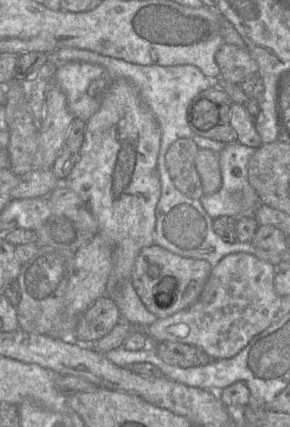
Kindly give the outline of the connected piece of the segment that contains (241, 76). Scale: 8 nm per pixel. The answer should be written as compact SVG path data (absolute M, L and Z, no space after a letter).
M224 42L215 54L221 77L240 84L249 76L258 73L258 63L251 53L233 44Z

